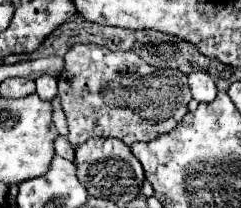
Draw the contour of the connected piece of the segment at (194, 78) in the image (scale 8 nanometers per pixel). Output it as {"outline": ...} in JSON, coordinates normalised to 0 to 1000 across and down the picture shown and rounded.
{"outline":[[[801,341],[801,351],[776,361],[776,380],[784,380],[784,428],[793,428],[801,476],[817,476],[826,495],[834,495],[834,486],[867,495],[867,486],[892,476],[900,418],[892,418],[884,380],[876,380],[859,351],[842,351],[842,341]]]}

